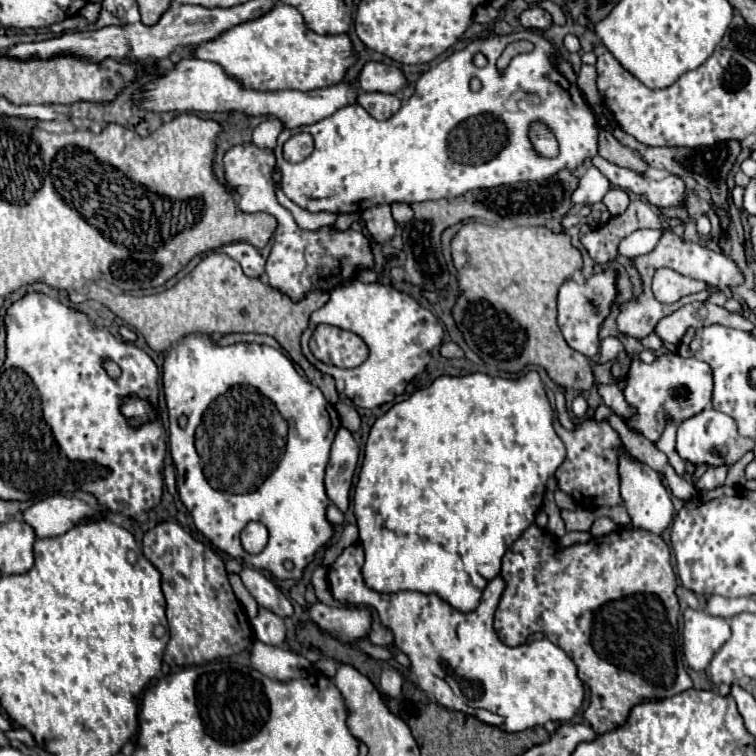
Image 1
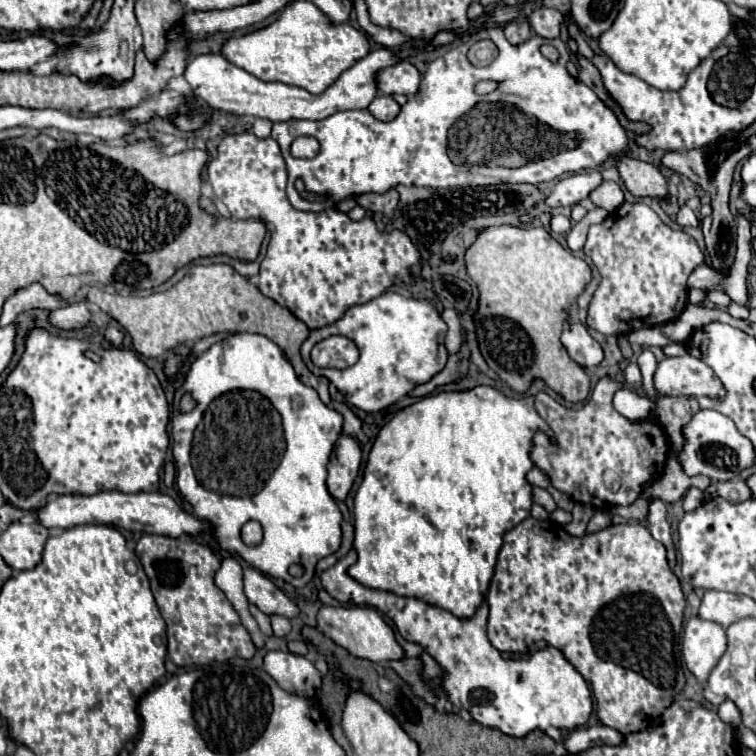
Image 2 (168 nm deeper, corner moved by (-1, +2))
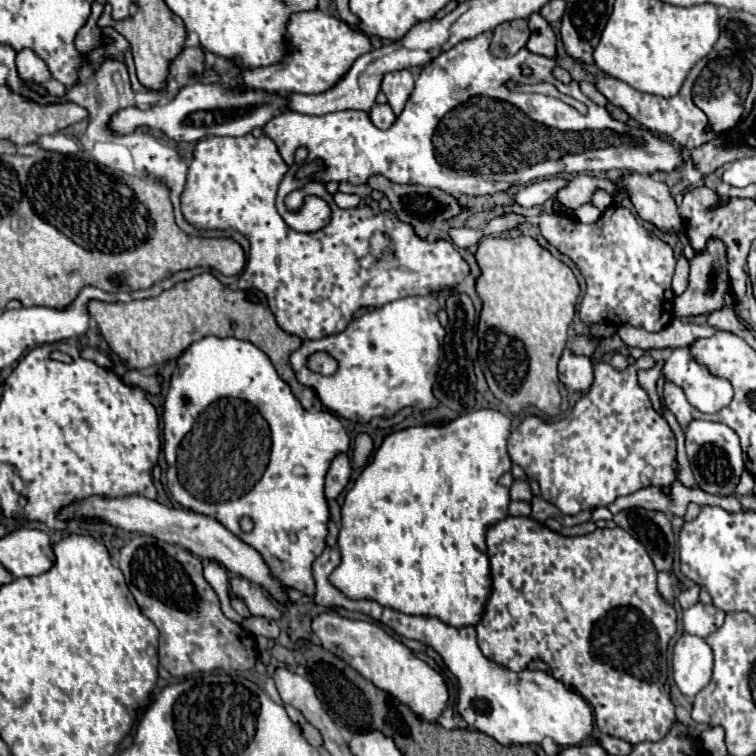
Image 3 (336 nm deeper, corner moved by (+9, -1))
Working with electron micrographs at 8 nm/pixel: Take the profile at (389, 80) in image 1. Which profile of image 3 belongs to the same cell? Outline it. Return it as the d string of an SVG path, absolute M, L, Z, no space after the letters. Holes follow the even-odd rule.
M399 70L399 72L389 72L383 78L383 86L381 92L387 96L389 106L393 108L393 112L399 116L407 98L413 92L413 76L409 70Z

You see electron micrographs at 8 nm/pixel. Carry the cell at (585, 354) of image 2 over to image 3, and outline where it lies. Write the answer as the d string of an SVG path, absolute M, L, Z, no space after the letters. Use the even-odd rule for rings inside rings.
M565 350L559 360L559 380L571 392L587 394L593 384L593 364L587 356L573 356L573 352Z

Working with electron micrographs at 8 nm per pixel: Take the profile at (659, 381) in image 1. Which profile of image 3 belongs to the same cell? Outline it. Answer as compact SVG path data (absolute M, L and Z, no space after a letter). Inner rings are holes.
M675 348L663 366L663 376L683 388L691 406L705 414L715 414L725 408L733 398L731 382L711 374L699 364L689 348Z

